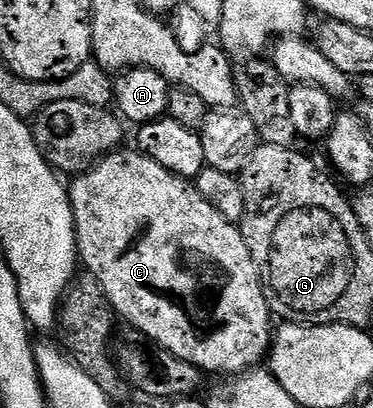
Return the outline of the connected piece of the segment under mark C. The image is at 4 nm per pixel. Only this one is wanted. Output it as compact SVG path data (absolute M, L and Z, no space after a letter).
M119 148L114 151L112 154L106 155L102 158L95 166L91 166L85 174L77 175L73 179L74 183L69 183L68 193L70 196L70 203L72 204L72 216L74 217L74 231L76 232L76 240L78 241L78 257L80 259L81 265L90 273L90 275L95 278L100 284L102 291L108 296L110 301L110 306L114 310L115 315L119 319L122 318L130 326L135 326L140 333L143 334L146 338L151 338L159 347L159 351L171 354L174 358L179 358L180 360L188 360L188 364L192 364L198 370L205 372L207 375L210 374L222 374L218 376L226 376L231 372L245 372L251 368L257 367L258 362L267 357L270 353L270 347L272 345L272 325L270 326L270 318L272 319L272 307L268 301L267 291L264 289L264 274L260 269L259 263L258 266L254 263L254 254L255 251L246 243L246 236L242 233L241 229L235 223L224 220L224 216L220 216L220 212L216 212L216 208L212 208L212 204L208 204L208 200L204 200L204 196L200 196L197 185L191 184L185 178L177 178L172 172L168 172L168 168L160 168L160 164L156 164L156 160L152 160L148 156L138 153L137 149L130 148Z

